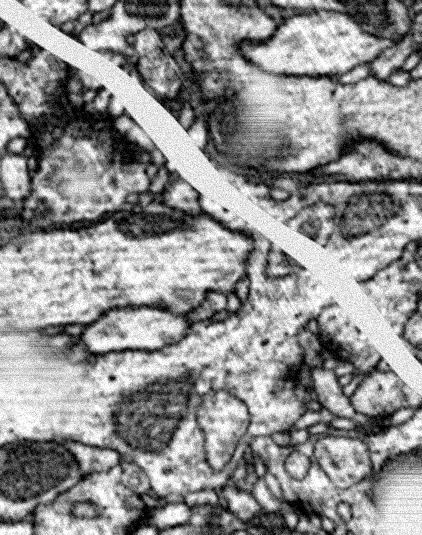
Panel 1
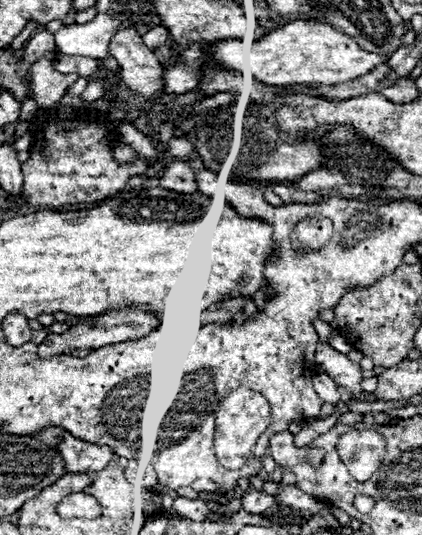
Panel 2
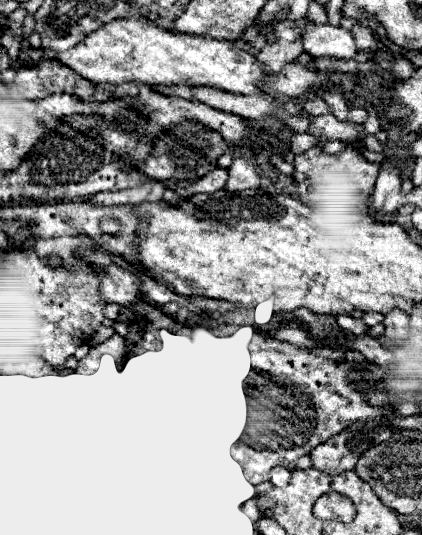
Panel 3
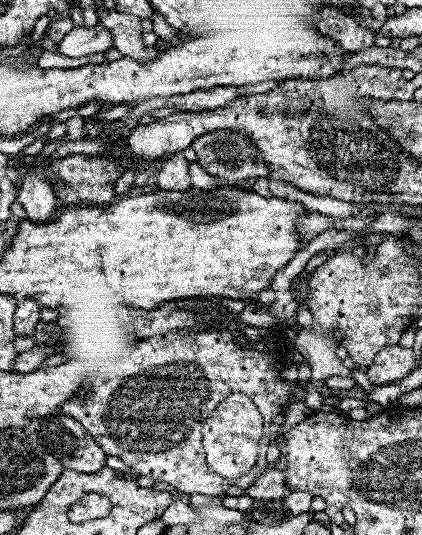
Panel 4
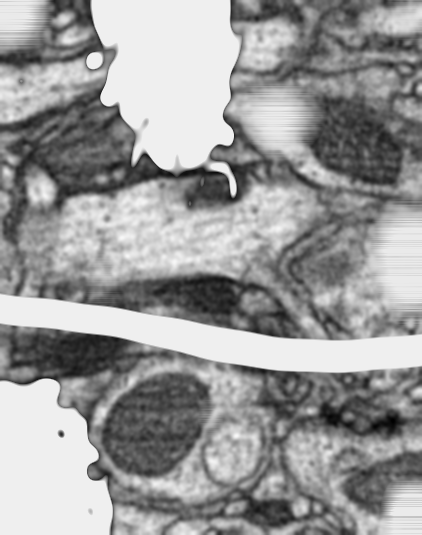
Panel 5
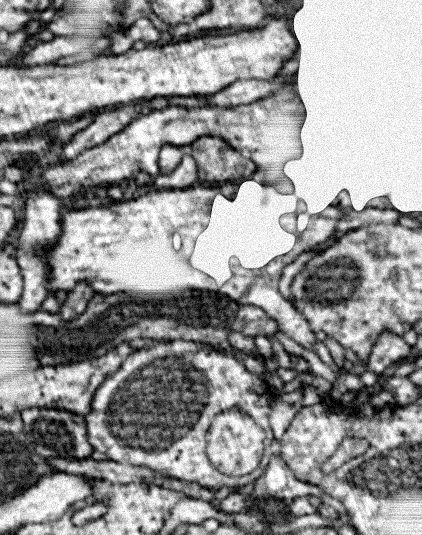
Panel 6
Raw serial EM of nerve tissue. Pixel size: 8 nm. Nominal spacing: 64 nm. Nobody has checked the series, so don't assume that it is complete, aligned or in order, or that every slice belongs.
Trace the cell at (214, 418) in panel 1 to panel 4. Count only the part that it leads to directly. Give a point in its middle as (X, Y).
(231, 433)

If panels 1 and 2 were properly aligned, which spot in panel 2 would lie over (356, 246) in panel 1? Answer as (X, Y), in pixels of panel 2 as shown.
(357, 259)

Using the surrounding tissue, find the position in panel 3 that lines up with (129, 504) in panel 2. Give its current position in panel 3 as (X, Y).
(290, 504)

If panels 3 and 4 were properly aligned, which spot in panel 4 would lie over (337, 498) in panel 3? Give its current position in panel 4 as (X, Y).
(84, 498)

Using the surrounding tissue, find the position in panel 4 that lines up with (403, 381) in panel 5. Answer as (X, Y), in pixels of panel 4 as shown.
(404, 366)

